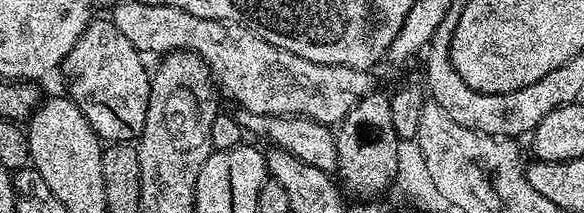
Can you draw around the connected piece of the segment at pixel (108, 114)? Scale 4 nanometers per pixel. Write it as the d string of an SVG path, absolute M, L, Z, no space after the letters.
M91 19L78 44L62 60L60 75L66 79L65 91L88 118L92 130L106 142L134 142L146 125L151 73L146 72L143 53L138 52L116 30L113 19Z

